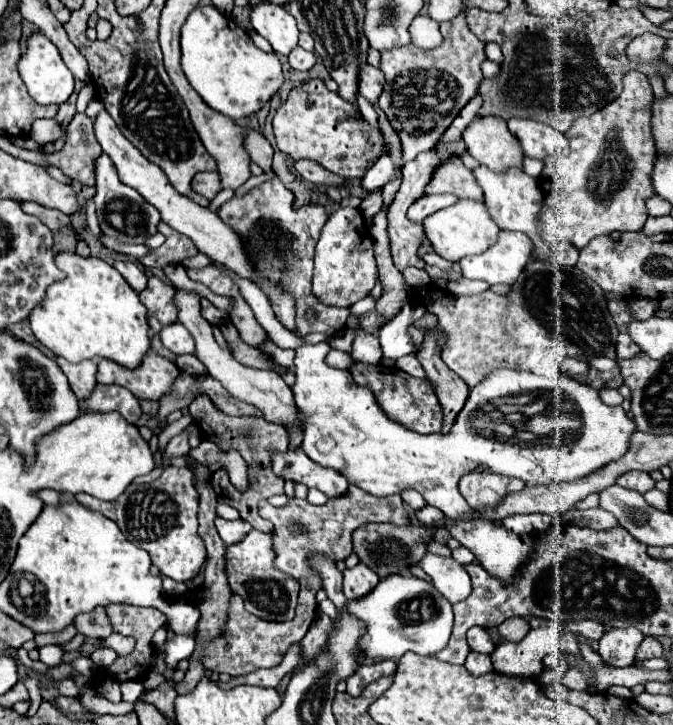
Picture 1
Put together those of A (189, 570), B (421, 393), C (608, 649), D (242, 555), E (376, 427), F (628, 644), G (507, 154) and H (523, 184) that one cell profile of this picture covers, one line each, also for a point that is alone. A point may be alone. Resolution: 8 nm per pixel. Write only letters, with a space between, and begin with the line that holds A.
A
B
C F
D
E
G
H

